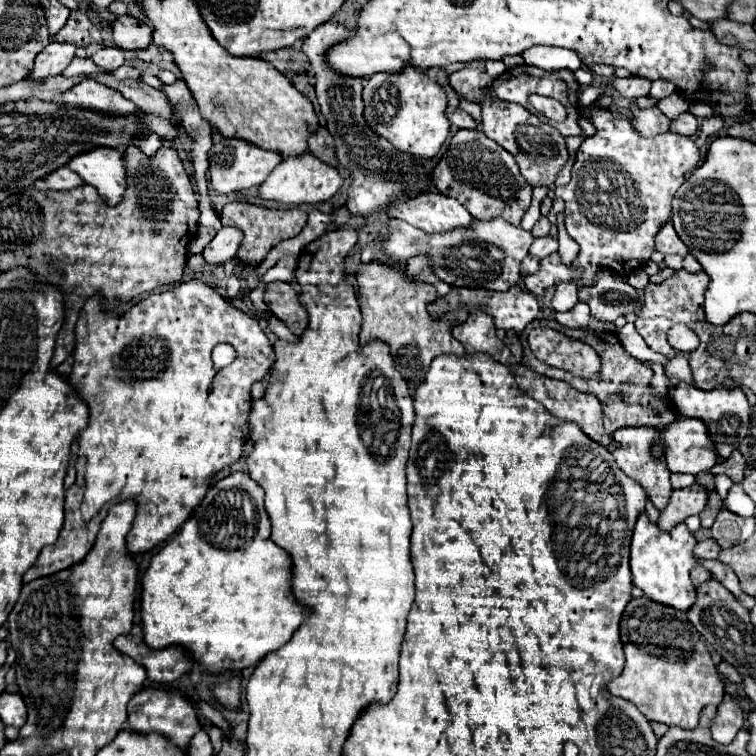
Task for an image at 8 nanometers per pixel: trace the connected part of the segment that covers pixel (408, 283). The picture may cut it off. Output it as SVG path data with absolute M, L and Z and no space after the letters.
M370 262L360 264L358 268L358 284L360 284L360 310L362 310L362 330L360 330L360 346L370 342L384 342L390 346L390 354L394 358L396 370L408 380L410 392L420 386L424 380L430 362L442 354L464 356L464 348L452 336L452 328L456 324L466 322L468 312L456 310L448 312L442 320L432 320L426 306L436 300L436 288L432 284L422 284L414 280L406 280L404 272L398 272L392 266Z

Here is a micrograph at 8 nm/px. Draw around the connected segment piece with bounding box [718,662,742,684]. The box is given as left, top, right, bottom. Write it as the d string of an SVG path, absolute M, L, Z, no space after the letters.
M722 662L720 666L718 666L718 670L720 670L720 674L726 678L726 680L730 680L732 684L742 684L742 676L736 672L736 668L734 666L730 666L728 662Z

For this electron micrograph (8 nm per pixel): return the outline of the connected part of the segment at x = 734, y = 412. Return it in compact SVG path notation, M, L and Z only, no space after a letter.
M678 384L678 388L672 394L676 410L680 416L686 418L698 418L704 420L706 428L708 428L708 436L712 436L716 454L720 456L720 462L728 460L730 454L738 448L740 440L748 434L750 428L750 404L744 396L742 390L726 390L722 386L718 386L716 390L704 392L696 386L688 386L688 384Z

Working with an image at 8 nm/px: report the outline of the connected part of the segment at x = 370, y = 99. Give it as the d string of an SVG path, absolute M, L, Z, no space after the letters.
M406 66L400 74L394 74L394 76L392 74L374 74L364 84L362 100L364 100L364 118L368 120L368 128L372 128L372 132L386 138L390 144L394 144L394 148L400 152L406 152L416 158L432 158L440 152L444 140L448 138L450 122L444 114L444 110L448 106L446 94L444 94L442 86L438 86L434 80L430 80L426 76L426 72Z

